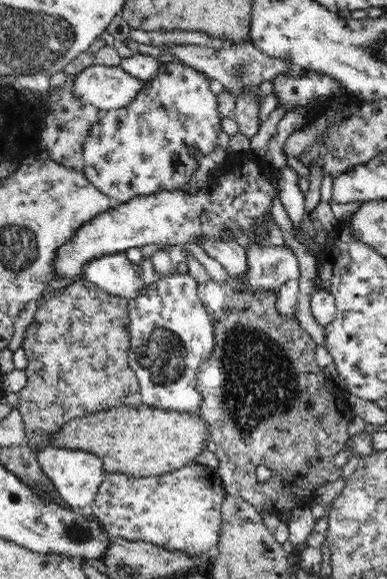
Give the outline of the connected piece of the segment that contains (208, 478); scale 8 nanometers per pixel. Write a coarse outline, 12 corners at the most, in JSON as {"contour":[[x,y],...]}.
{"contour":[[216,469],[106,473],[89,507],[112,538],[203,556],[220,539]]}

